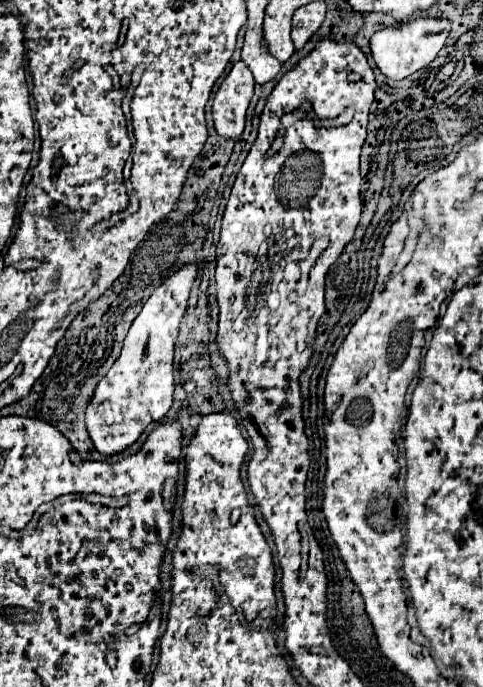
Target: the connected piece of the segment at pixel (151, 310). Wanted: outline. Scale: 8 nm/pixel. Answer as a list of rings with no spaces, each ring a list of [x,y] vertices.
[[[188,262],[152,292],[130,326],[120,358],[100,380],[86,410],[86,426],[94,448],[102,456],[124,452],[140,438],[148,424],[158,422],[170,410],[174,394],[174,342],[178,338],[180,322],[188,308],[188,296],[196,276],[198,264]]]

